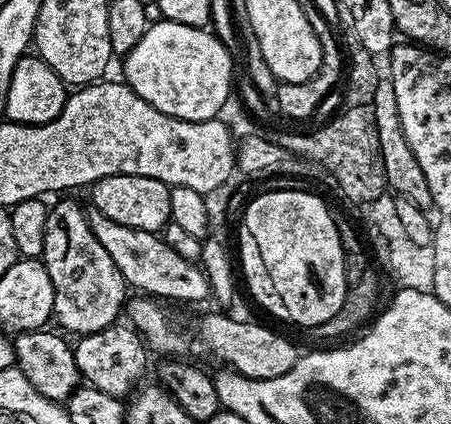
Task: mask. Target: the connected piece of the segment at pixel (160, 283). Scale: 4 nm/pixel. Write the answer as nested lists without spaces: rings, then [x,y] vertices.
[[[93,206],[86,211],[86,219],[96,239],[112,255],[112,260],[115,261],[127,284],[133,290],[134,287],[138,290],[135,292],[145,293],[162,301],[179,299],[182,303],[198,303],[211,294],[210,282],[206,279],[201,266],[195,260],[180,257],[180,253],[169,247],[161,234],[144,229],[132,229],[128,225],[116,225],[112,217],[104,217],[104,213],[100,213],[100,209]]]

